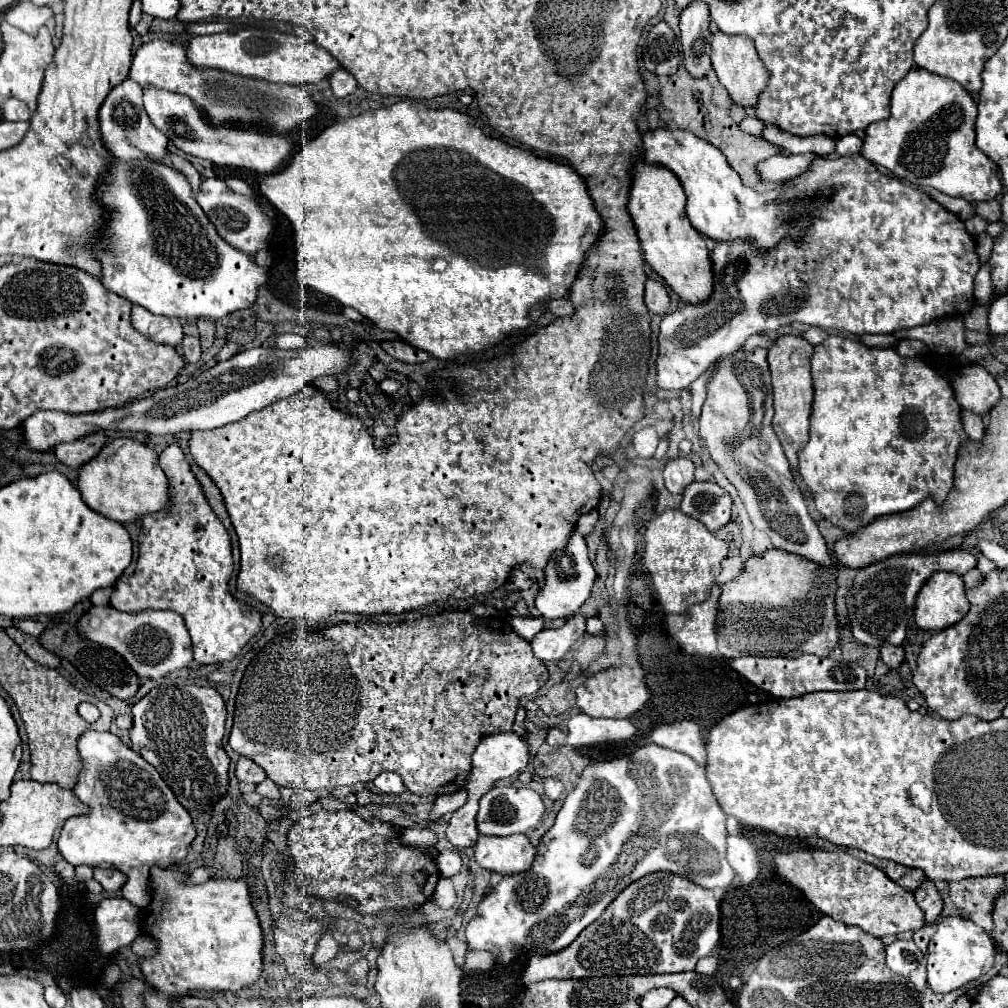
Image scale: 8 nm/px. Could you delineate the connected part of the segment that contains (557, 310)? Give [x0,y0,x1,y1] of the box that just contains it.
[548,298,574,318]

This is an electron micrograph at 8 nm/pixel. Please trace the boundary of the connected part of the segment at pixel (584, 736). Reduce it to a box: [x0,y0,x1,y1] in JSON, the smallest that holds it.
[546,714,638,748]

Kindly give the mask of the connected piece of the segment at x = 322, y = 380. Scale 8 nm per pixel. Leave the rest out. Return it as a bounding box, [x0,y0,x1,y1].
[313,376,339,393]

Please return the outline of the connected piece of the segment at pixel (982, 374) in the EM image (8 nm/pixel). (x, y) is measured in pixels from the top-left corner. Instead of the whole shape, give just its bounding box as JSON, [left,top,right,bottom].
[952,364,1002,416]

